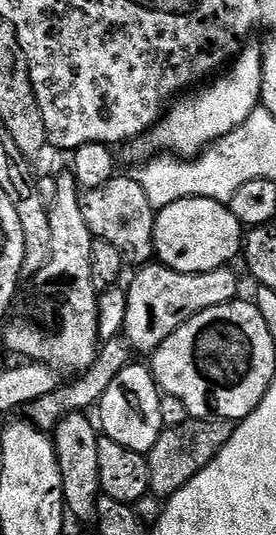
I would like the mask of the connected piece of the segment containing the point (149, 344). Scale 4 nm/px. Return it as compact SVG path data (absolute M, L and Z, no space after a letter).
M150 263L136 270L137 278L127 285L127 317L123 336L130 349L152 355L183 323L211 307L238 300L237 277L232 268L206 273L180 273L160 263Z

